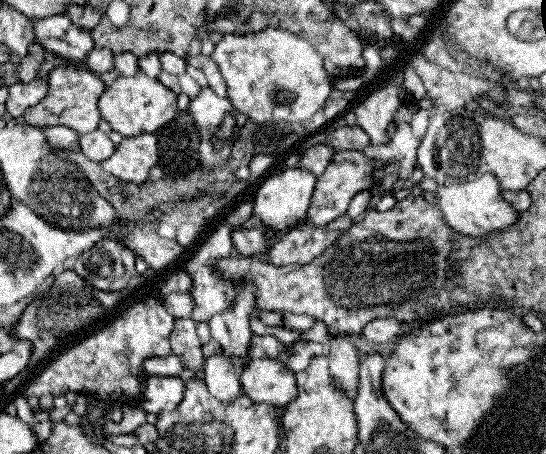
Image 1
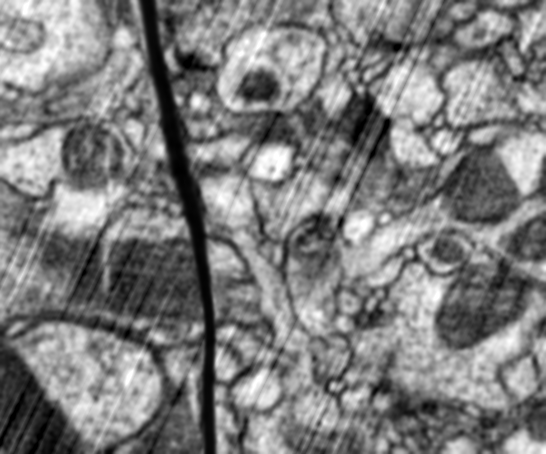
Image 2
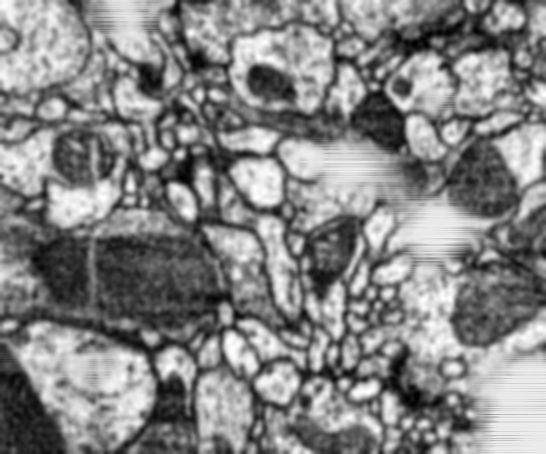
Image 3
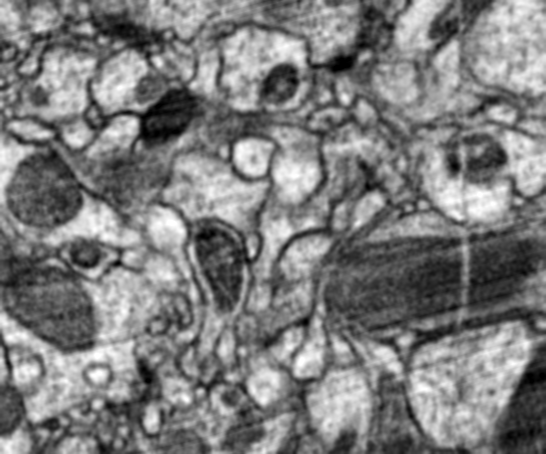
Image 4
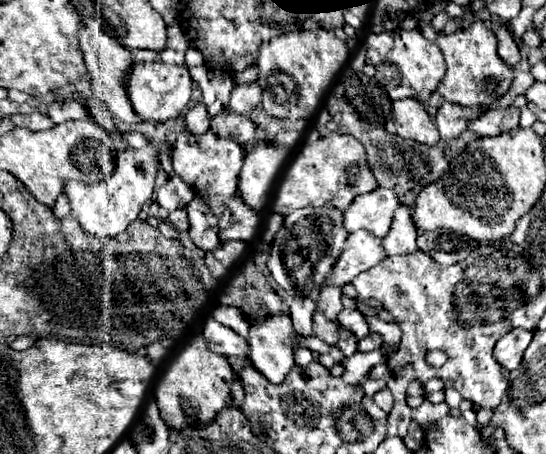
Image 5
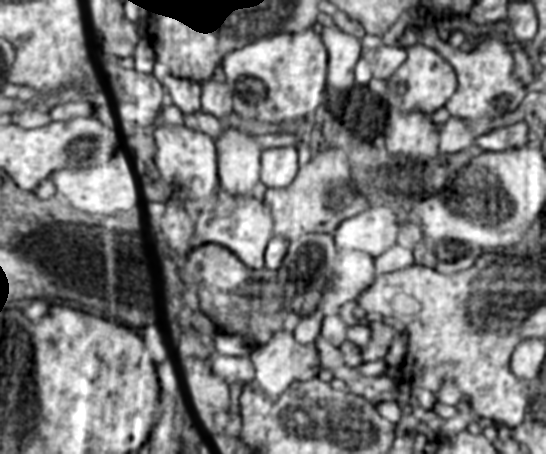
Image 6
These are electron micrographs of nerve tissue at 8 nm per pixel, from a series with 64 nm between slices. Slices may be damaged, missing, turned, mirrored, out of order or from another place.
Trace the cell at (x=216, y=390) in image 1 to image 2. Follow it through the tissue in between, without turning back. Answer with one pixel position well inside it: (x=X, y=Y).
(x=299, y=376)

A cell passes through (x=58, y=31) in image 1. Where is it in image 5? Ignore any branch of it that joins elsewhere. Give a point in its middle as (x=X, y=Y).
(x=501, y=0)

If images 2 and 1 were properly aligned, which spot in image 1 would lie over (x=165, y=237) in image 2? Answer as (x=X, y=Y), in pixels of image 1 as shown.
(x=388, y=231)

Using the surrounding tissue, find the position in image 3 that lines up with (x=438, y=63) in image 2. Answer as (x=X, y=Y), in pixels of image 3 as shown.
(x=448, y=58)

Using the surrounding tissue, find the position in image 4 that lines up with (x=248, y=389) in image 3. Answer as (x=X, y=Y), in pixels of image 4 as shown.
(x=309, y=392)

